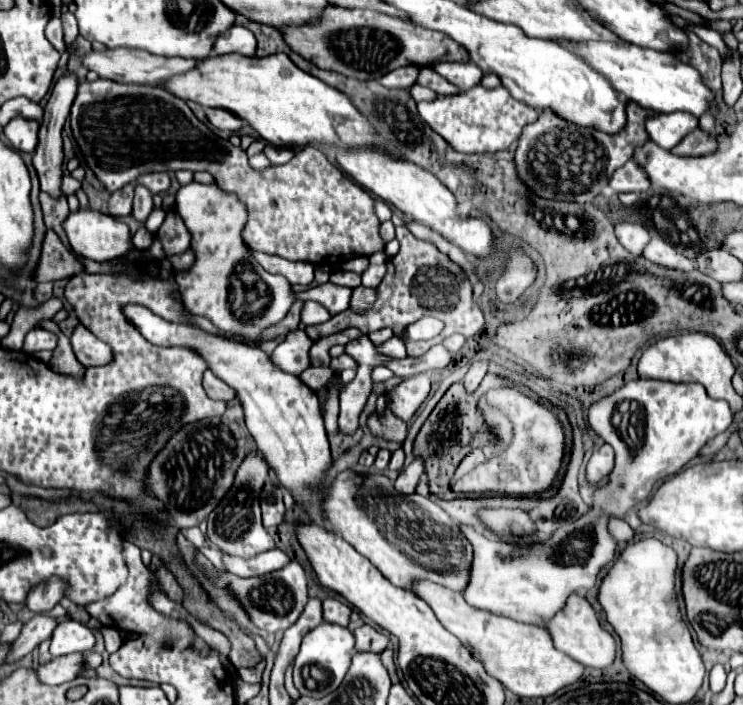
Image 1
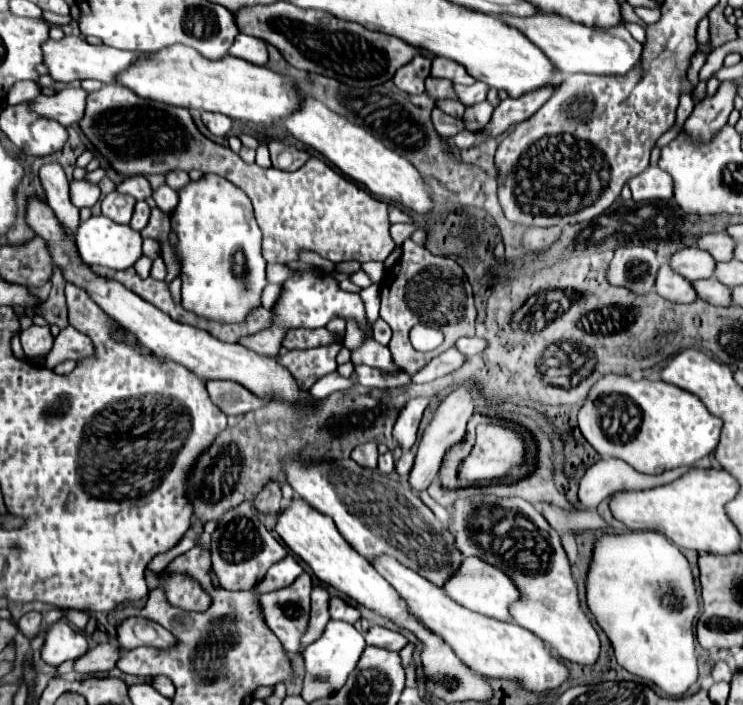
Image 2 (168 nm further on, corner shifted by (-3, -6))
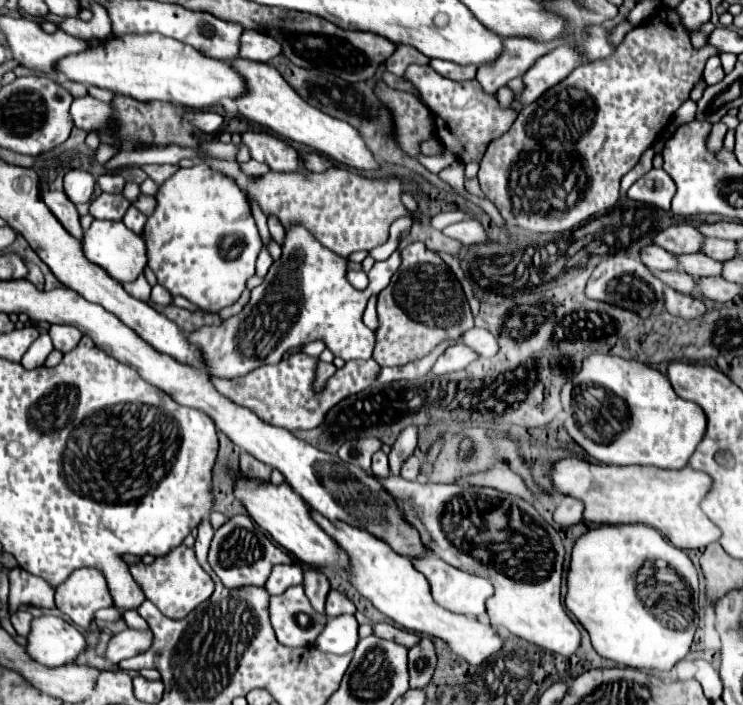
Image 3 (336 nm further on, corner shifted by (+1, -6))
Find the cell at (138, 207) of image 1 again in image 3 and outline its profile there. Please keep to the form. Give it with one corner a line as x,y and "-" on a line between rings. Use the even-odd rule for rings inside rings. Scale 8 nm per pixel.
130,207
130,209
126,211
126,215
124,215
122,221
124,221
124,225
126,225
130,231
134,231
136,235
140,235
142,229
144,229
146,217
144,217
140,211
136,211
136,207

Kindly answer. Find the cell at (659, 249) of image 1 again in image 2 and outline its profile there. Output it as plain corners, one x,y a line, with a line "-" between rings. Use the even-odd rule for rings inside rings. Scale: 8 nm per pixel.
664,261
658,269
654,291
674,303
692,303
696,299
696,291
692,291
692,283
680,277
680,273
676,273
672,265
668,265
668,261

